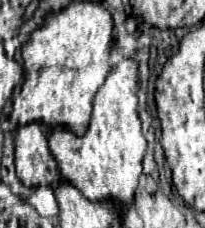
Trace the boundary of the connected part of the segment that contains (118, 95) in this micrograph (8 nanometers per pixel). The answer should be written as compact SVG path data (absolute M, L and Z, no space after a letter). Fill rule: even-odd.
M123 59L121 63L113 65L109 77L99 87L85 135L75 135L63 125L53 127L49 135L49 149L59 165L61 177L73 183L91 201L111 197L119 201L123 209L127 209L133 199L137 179L143 171L141 163L147 151L147 141L137 113L137 91L139 63L135 59Z

